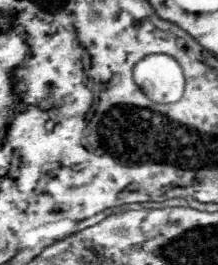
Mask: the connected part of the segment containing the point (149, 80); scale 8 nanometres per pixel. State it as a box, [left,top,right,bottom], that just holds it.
[135,54,183,104]

